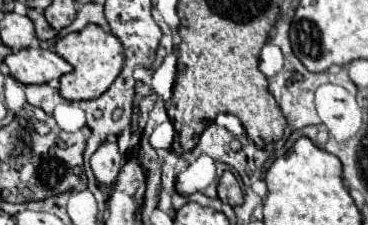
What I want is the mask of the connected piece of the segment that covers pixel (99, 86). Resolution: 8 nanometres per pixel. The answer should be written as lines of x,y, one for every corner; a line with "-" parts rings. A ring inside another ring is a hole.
88,24
80,32
72,32
56,42
56,52
74,66
70,74
64,74
60,78
60,96
66,100
92,100
104,94
112,82
120,76
124,66
124,48
120,40
102,28
96,28
96,24

